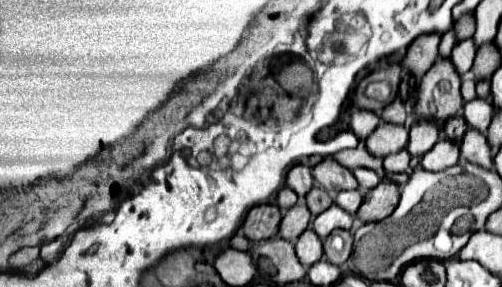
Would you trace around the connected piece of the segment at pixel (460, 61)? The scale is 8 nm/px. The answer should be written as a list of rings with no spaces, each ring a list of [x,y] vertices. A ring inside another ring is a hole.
[[[469,38],[469,40],[463,40],[463,42],[459,42],[459,44],[455,44],[455,48],[453,48],[453,52],[451,52],[451,62],[453,62],[457,74],[463,76],[463,74],[471,68],[473,58],[475,58],[475,52],[477,52],[477,48],[475,48],[475,44],[471,42],[471,38]]]

